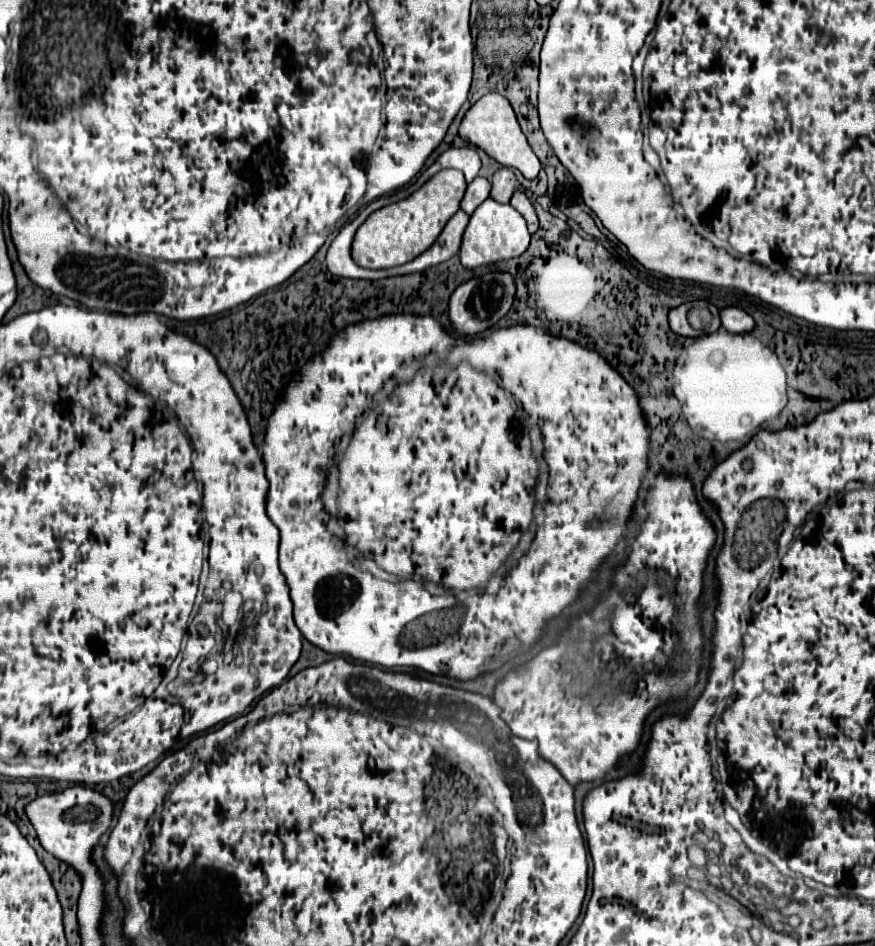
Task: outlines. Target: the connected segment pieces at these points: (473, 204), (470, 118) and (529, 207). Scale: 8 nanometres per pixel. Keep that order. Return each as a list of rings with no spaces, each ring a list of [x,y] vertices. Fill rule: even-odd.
[[[475,178],[475,180],[467,186],[467,192],[465,192],[463,200],[461,200],[461,210],[471,216],[471,214],[475,212],[475,208],[477,208],[483,200],[489,198],[489,190],[491,190],[489,180],[485,180],[485,178]]]
[[[485,94],[481,100],[477,100],[465,114],[461,126],[459,126],[459,136],[469,140],[471,144],[483,148],[493,160],[497,160],[501,166],[507,168],[517,168],[525,178],[533,180],[537,178],[541,170],[539,158],[533,154],[525,134],[521,132],[521,126],[517,122],[517,116],[509,104],[509,100],[501,94]]]
[[[517,190],[517,192],[513,194],[513,198],[511,198],[511,206],[527,220],[527,224],[529,224],[529,234],[535,234],[537,228],[539,228],[539,220],[537,220],[535,208],[533,208],[533,204],[527,200],[527,196]]]

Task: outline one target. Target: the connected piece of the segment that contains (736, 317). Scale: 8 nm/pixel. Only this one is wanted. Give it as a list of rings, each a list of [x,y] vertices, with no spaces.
[[[737,306],[721,308],[719,316],[721,316],[721,326],[727,332],[739,334],[739,332],[751,332],[753,330],[753,318],[745,310],[741,310]]]

